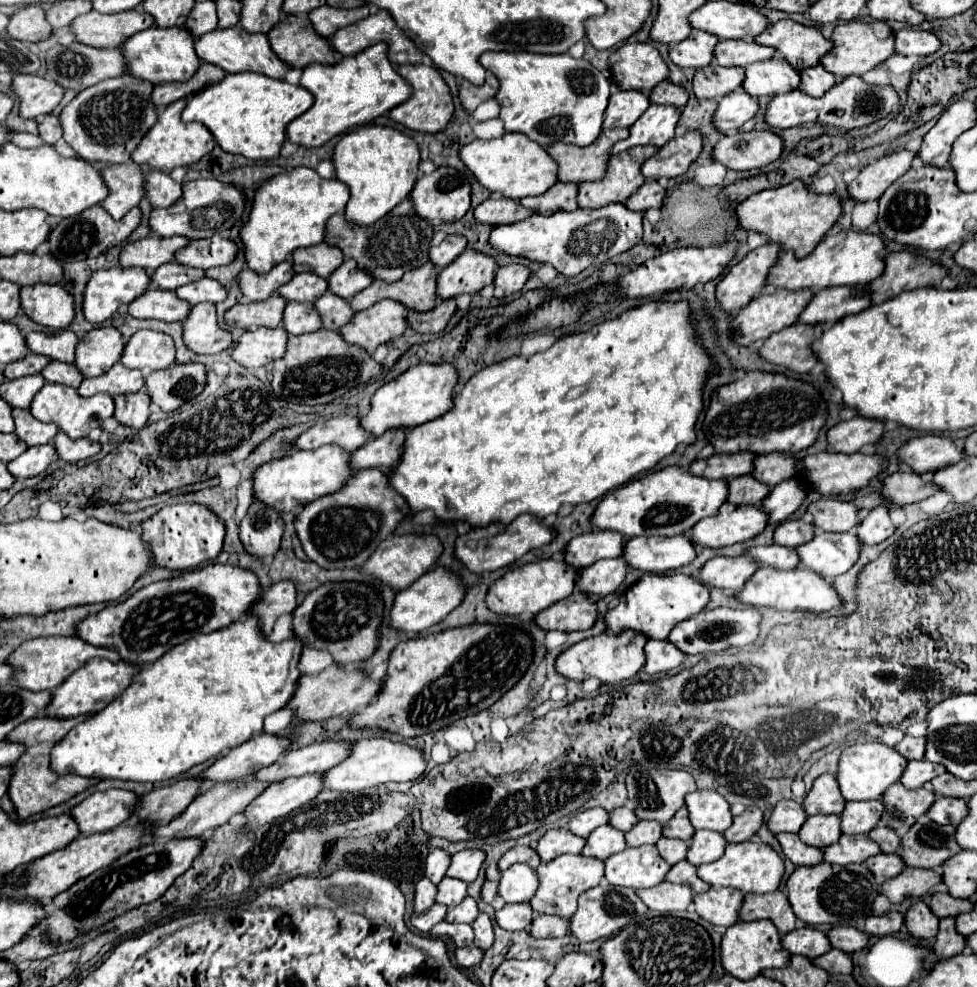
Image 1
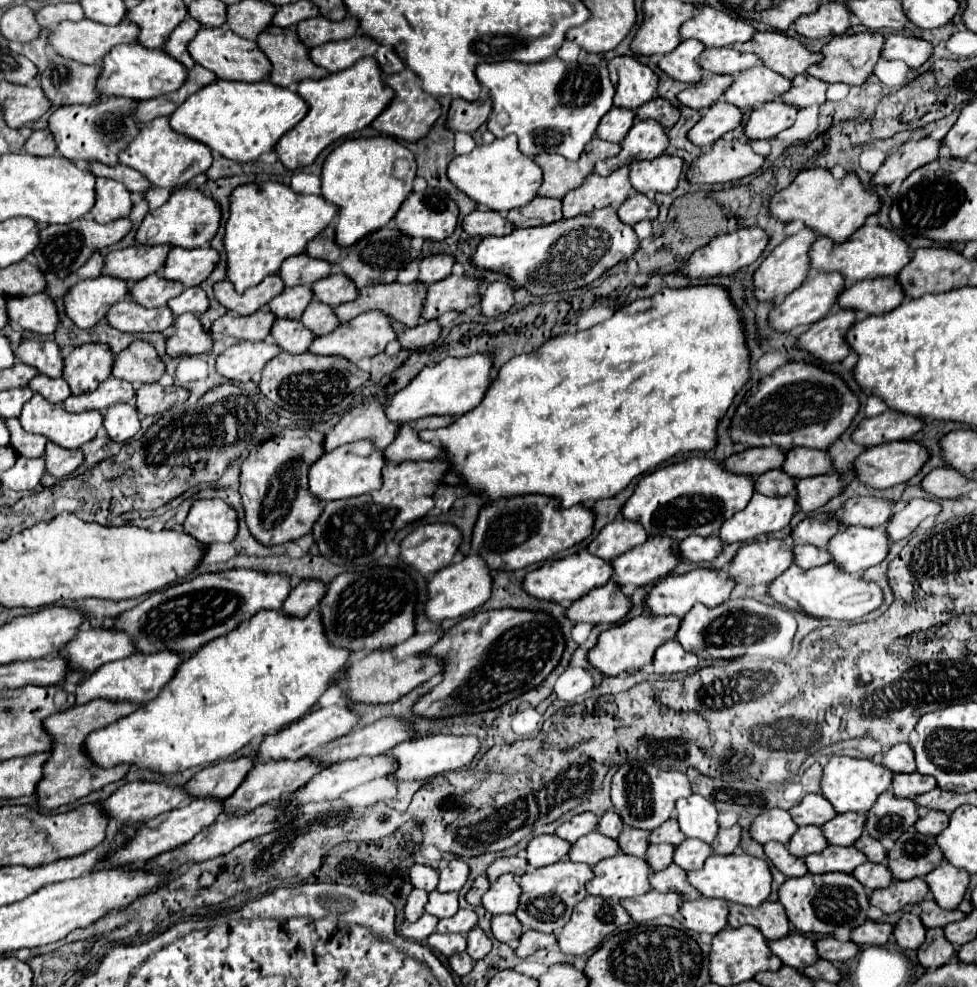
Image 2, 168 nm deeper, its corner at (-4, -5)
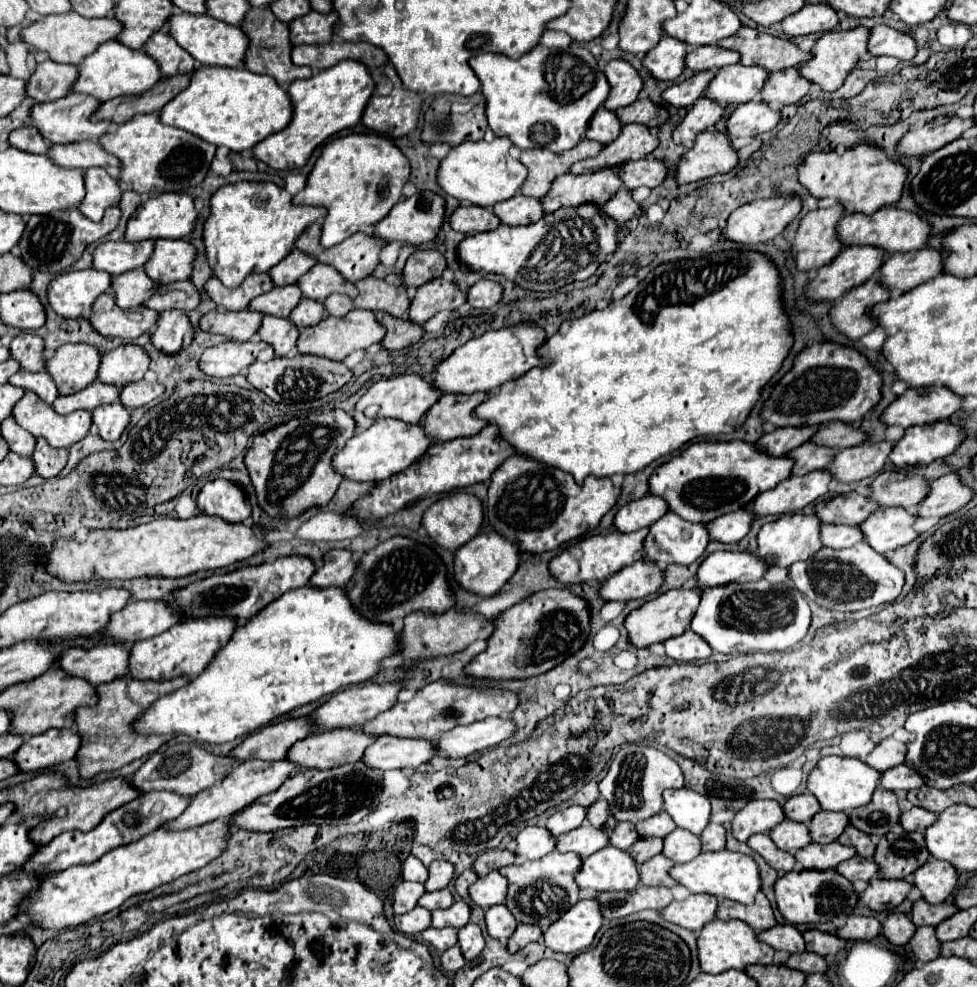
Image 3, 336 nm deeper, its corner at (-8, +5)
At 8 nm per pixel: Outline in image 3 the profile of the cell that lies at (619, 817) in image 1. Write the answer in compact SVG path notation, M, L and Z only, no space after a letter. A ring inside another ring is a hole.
M597 798L589 808L587 808L587 820L591 826L603 830L605 834L611 834L615 828L615 820L611 816L611 812L607 810L607 802L603 798Z

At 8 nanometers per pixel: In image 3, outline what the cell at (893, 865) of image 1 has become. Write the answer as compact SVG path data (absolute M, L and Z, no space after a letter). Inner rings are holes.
M851 858L851 860L845 860L843 864L839 864L839 868L835 868L843 878L847 878L849 882L855 882L855 880L873 880L879 876L879 868L875 868L873 860L867 860L867 858Z

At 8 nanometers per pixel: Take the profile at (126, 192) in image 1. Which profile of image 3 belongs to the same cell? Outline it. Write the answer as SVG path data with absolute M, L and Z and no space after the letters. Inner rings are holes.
M87 168L83 172L83 178L85 178L85 198L81 200L79 210L91 222L99 222L109 206L117 206L121 198L119 182L111 178L103 168Z

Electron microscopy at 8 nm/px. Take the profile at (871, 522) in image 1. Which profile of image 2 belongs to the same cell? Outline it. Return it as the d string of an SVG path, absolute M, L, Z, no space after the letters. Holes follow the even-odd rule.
M915 498L903 510L891 514L889 522L885 524L885 532L891 542L899 542L899 540L907 538L923 518L935 516L935 514L939 514L939 510L941 510L941 506L937 502Z

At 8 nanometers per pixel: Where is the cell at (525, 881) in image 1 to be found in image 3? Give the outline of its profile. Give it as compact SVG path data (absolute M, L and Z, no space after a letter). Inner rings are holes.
M491 872L489 876L479 878L475 884L469 886L469 898L479 904L483 910L503 902L503 896L507 894L507 880L499 876L499 872Z

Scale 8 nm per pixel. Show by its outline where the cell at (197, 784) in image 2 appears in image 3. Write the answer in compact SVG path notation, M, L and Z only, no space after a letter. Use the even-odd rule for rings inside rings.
M287 718L247 736L231 756L237 760L283 760L297 740L303 740L313 732L317 732L317 728L309 718Z

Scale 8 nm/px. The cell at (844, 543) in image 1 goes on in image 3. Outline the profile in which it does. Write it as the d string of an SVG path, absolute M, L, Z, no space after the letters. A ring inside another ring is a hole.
M901 506L879 508L861 524L865 542L881 554L893 552L919 536L915 530L915 520L917 516Z

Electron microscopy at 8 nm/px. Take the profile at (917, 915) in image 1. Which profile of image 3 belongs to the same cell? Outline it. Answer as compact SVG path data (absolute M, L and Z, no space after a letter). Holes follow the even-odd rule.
M891 912L881 924L881 934L895 946L905 946L915 934L915 930L917 928L915 924L911 924L911 918L899 912Z

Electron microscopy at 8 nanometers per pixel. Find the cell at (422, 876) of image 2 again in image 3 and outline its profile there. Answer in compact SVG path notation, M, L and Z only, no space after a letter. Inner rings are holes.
M407 856L407 860L403 862L403 880L423 884L427 880L427 868L415 856Z

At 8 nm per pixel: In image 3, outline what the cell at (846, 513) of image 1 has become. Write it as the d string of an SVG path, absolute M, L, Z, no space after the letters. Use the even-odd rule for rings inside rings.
M887 470L875 478L871 488L873 488L871 498L875 502L879 502L881 506L903 506L909 512L915 512L929 492L929 480L925 480L923 476L917 476L917 474L905 474L903 470Z

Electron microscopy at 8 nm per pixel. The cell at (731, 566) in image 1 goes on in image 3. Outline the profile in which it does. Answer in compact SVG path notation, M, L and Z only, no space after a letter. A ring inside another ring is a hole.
M783 514L775 522L769 522L761 528L757 536L757 550L753 552L761 560L767 560L769 564L779 564L779 566L791 566L799 560L811 558L823 544L819 540L819 530L821 530L821 520L817 514Z

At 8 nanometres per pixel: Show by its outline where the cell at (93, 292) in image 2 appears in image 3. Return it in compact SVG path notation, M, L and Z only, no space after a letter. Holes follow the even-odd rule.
M71 270L55 276L47 286L49 306L63 318L87 316L95 298L111 288L111 276L99 270Z

